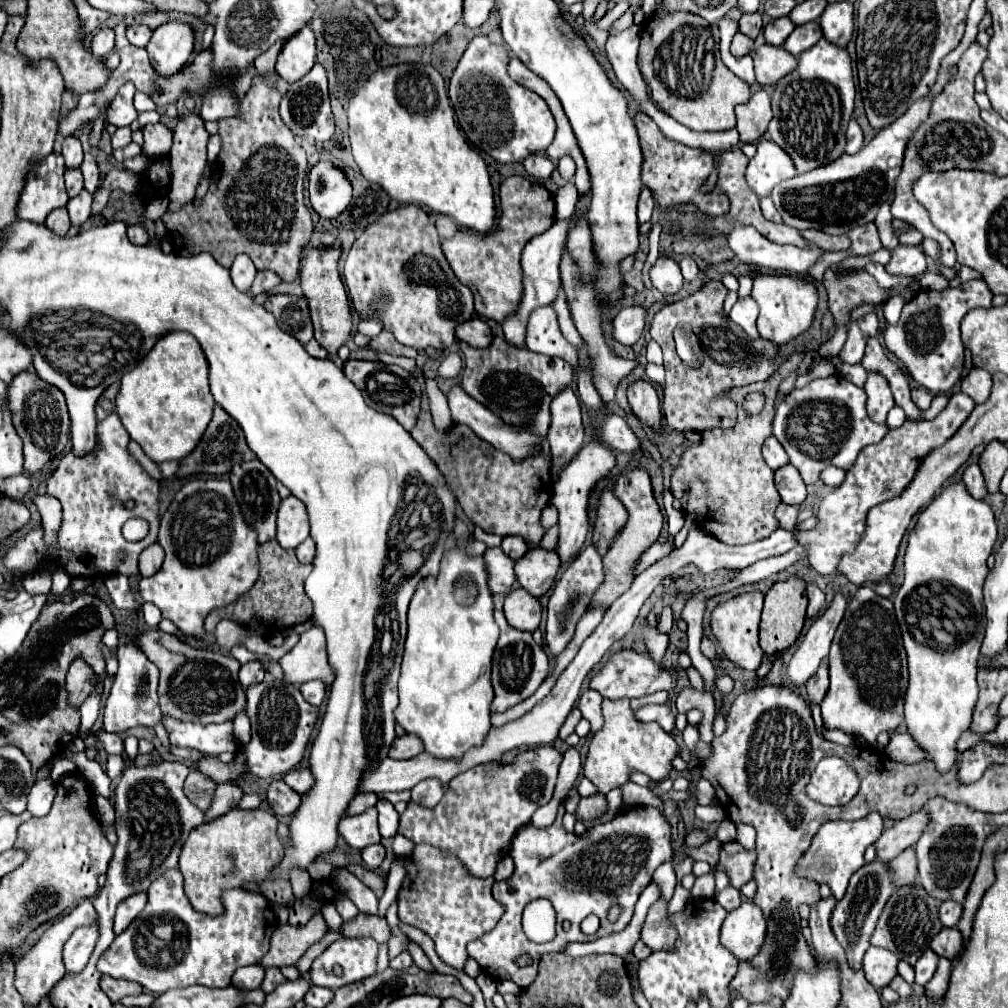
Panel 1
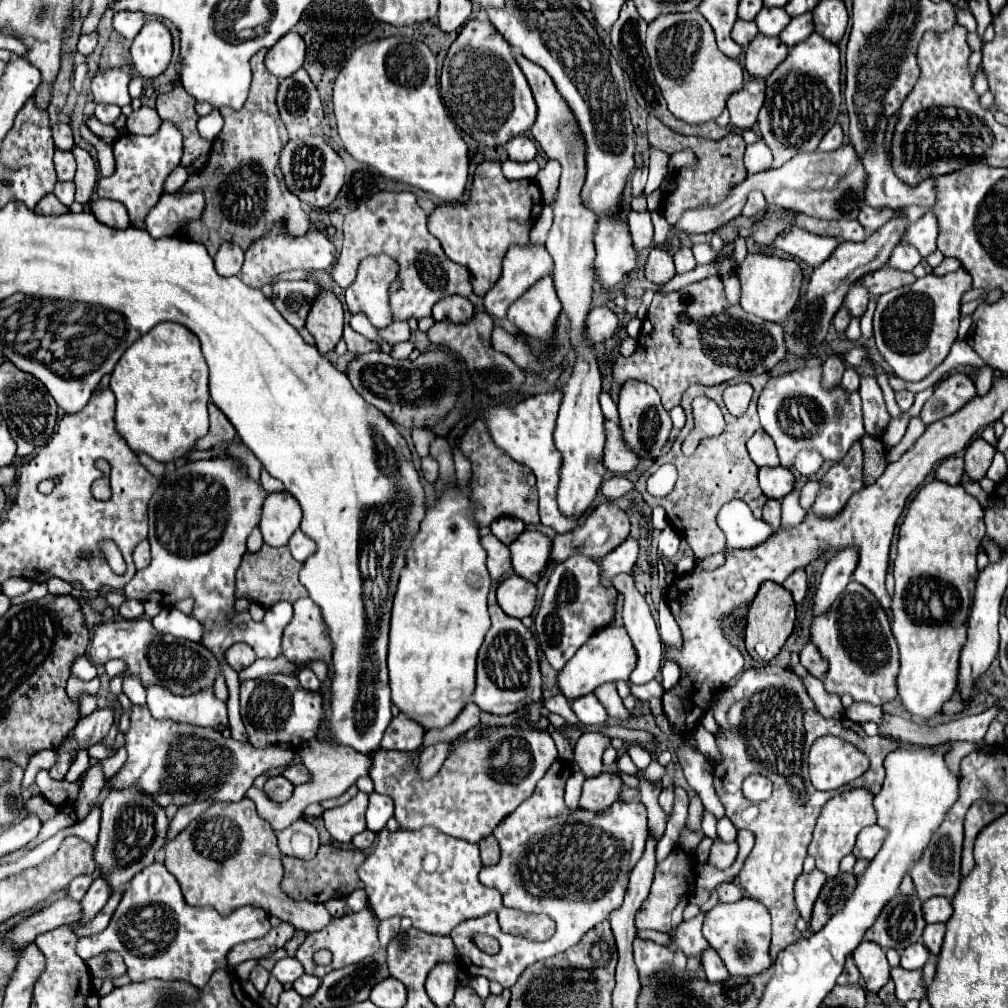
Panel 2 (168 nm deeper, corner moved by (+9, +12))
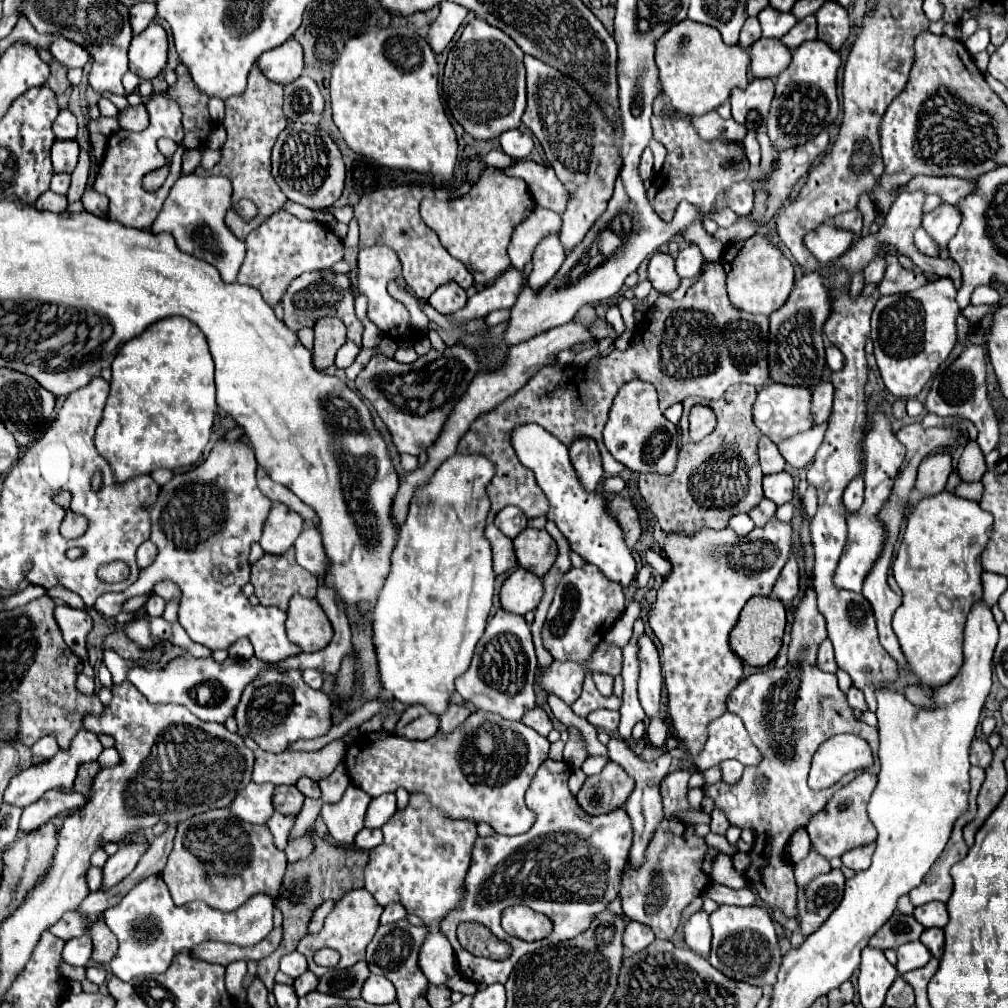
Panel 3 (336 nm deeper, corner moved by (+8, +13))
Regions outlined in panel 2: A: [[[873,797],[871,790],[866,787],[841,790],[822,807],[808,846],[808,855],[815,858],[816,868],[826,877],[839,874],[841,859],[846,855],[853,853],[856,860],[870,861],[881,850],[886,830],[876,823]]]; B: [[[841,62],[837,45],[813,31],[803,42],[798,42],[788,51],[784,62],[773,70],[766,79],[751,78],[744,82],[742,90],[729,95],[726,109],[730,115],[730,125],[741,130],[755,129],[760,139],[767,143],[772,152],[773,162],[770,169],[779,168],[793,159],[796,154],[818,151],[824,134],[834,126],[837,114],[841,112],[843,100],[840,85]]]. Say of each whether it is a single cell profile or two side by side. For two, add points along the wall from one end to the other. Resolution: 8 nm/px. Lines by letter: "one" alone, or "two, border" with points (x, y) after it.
A: two, border (875, 822), (873, 825), (865, 827), (857, 835), (851, 850), (852, 852)
B: two, border (764, 79), (765, 97), (757, 114), (756, 128)

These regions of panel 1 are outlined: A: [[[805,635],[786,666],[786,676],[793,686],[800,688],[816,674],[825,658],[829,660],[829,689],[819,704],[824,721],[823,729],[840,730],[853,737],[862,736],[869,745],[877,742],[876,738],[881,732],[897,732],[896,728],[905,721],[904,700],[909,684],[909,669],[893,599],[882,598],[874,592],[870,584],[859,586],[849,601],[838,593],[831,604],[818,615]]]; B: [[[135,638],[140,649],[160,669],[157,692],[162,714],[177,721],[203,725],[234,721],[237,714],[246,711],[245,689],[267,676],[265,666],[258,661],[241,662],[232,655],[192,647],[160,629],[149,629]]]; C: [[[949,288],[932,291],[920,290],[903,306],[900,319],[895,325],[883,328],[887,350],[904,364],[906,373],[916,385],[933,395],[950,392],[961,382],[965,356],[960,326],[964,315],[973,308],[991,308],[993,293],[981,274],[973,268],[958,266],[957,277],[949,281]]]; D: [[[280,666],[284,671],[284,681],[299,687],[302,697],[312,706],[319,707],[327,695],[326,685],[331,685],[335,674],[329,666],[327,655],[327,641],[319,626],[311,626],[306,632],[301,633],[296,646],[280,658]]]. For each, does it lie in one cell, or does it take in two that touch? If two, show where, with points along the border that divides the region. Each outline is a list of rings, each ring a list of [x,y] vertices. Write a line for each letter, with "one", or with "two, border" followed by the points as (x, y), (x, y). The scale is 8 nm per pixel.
A: two, border (849, 601), (831, 639), (829, 654), (825, 657)
B: two, border (242, 662), (238, 668), (238, 681), (245, 688)
C: two, border (982, 278), (968, 279), (956, 286), (949, 287)
D: two, border (325, 685), (319, 679), (311, 679), (298, 686)

